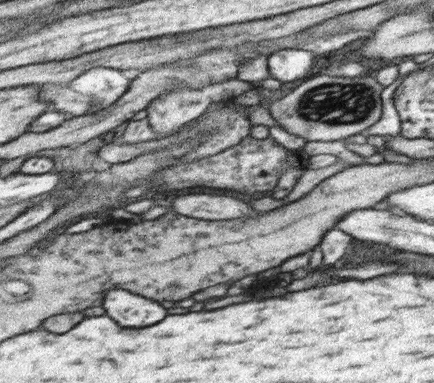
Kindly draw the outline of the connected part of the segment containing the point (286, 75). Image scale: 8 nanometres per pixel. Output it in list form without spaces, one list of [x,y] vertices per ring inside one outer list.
[[[280,50],[269,59],[271,74],[273,78],[284,83],[306,78],[312,70],[316,70],[317,56],[316,53],[306,50]]]

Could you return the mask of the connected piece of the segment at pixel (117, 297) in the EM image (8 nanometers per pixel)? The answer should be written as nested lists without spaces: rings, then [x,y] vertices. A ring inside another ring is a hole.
[[[120,288],[106,292],[106,310],[126,328],[154,326],[168,316],[168,308],[160,302]]]

